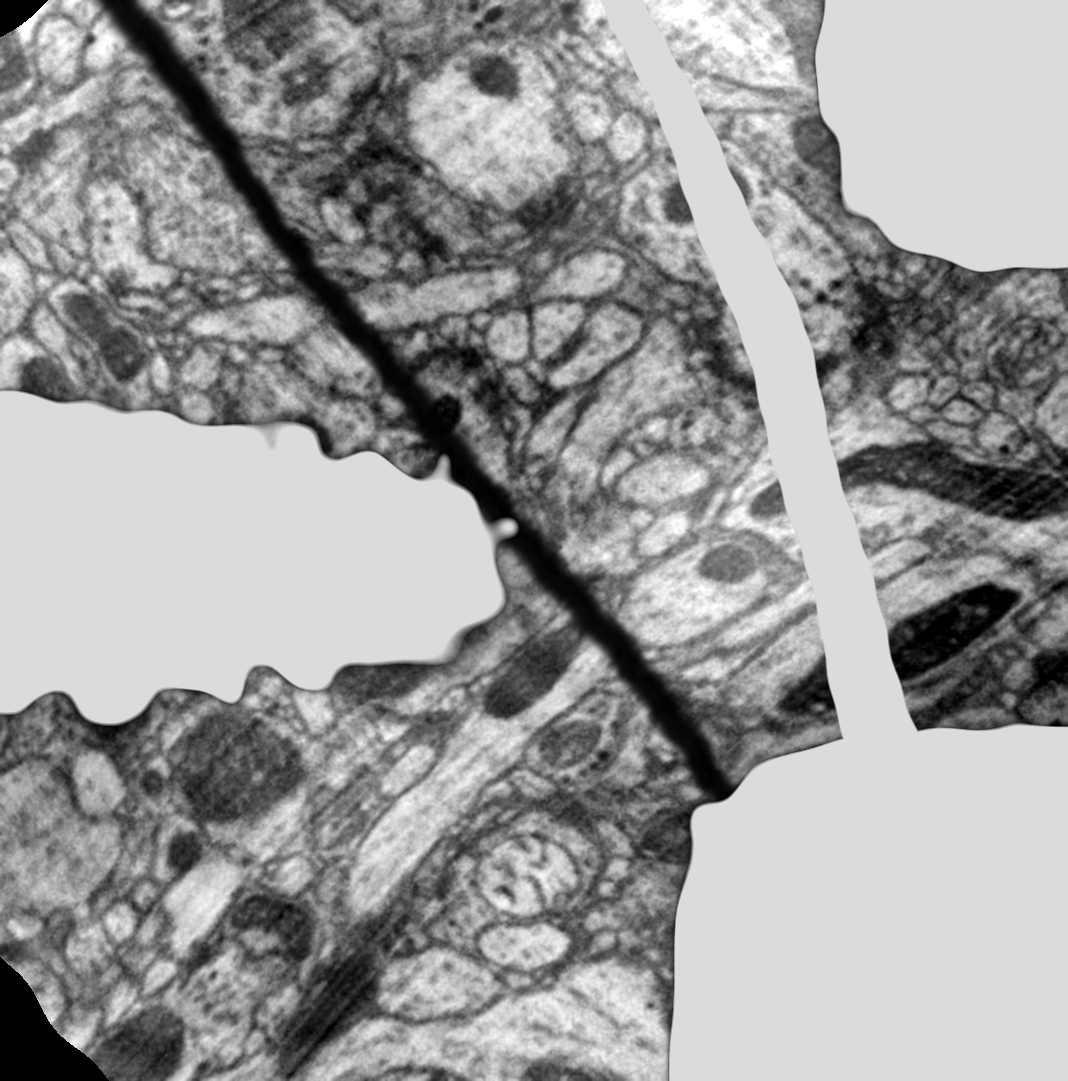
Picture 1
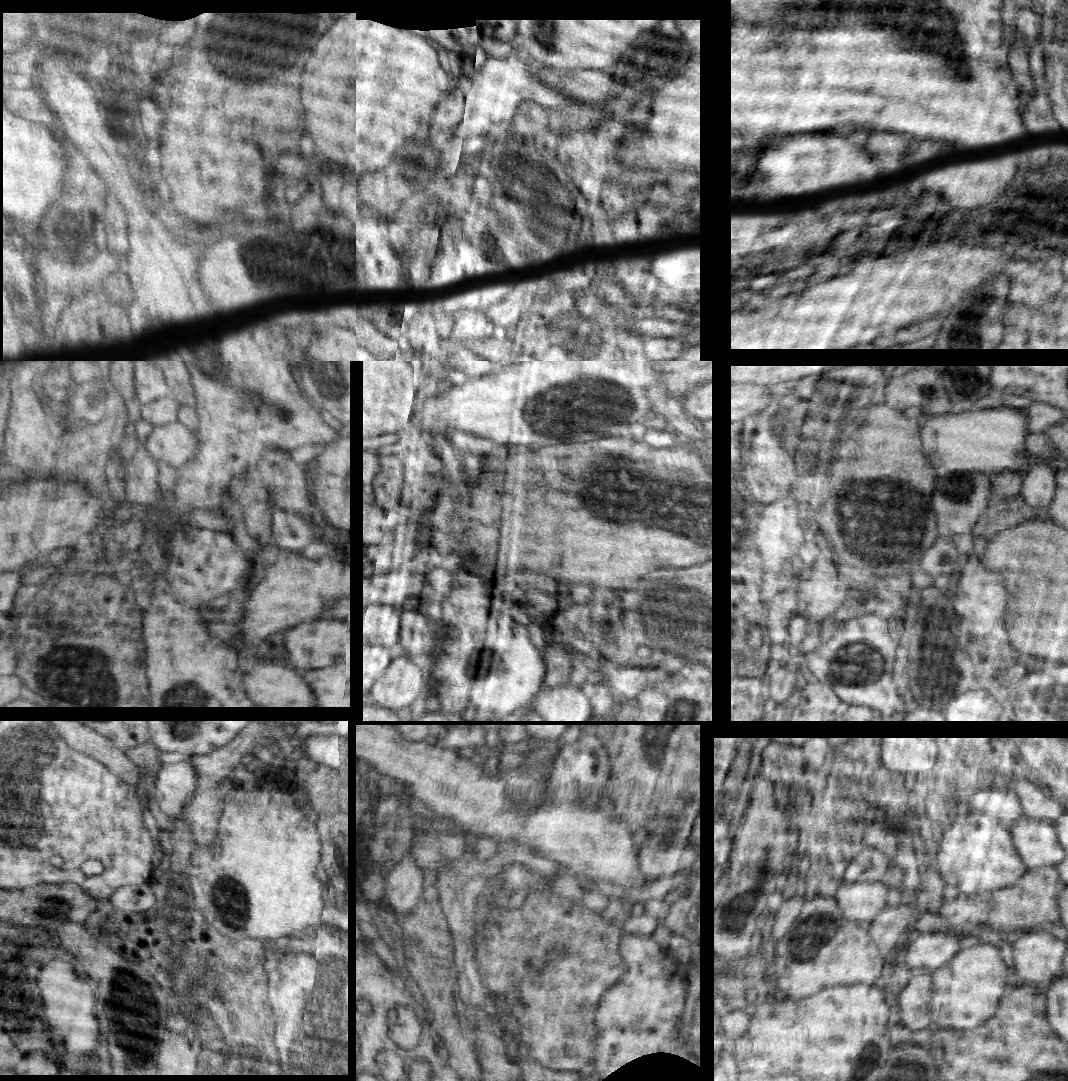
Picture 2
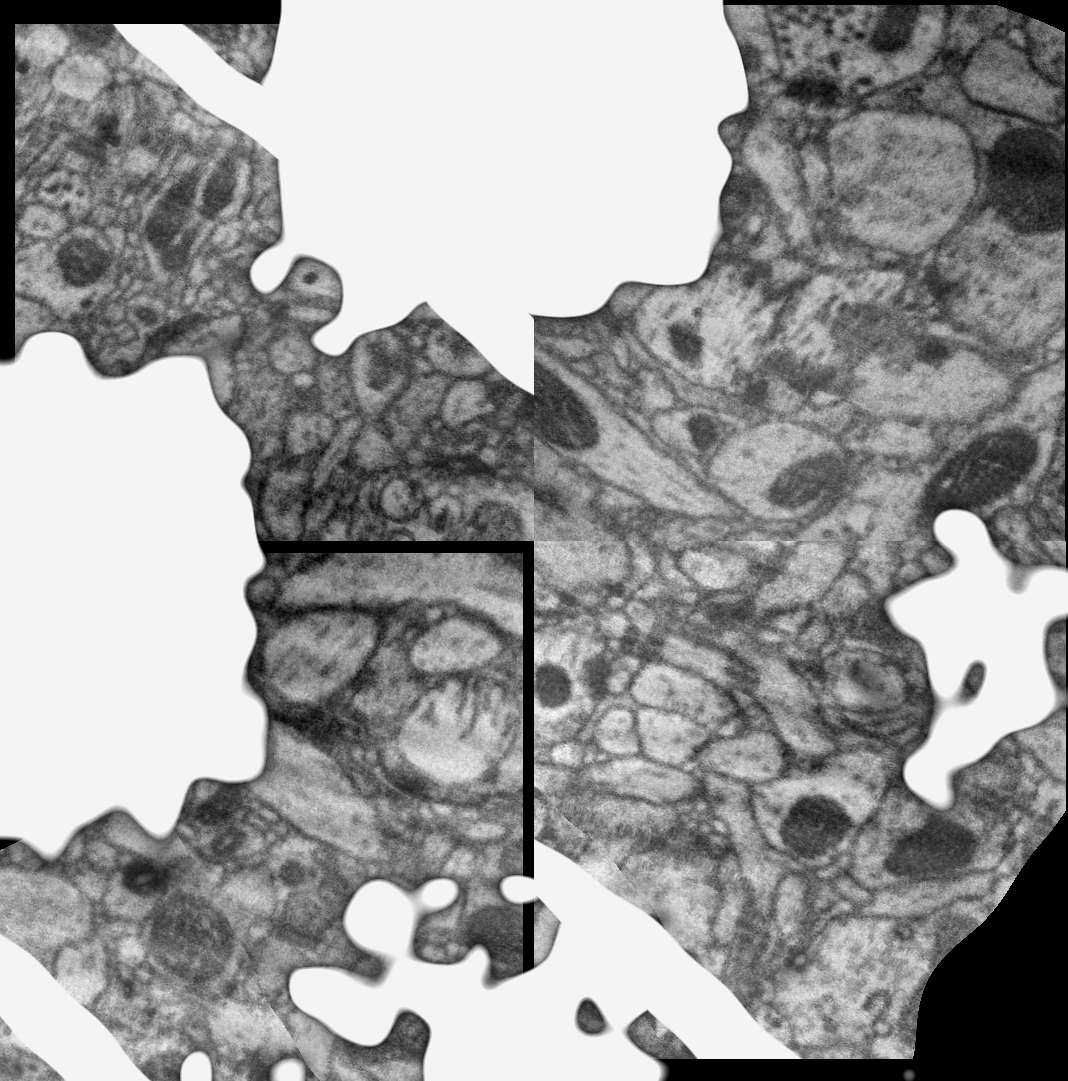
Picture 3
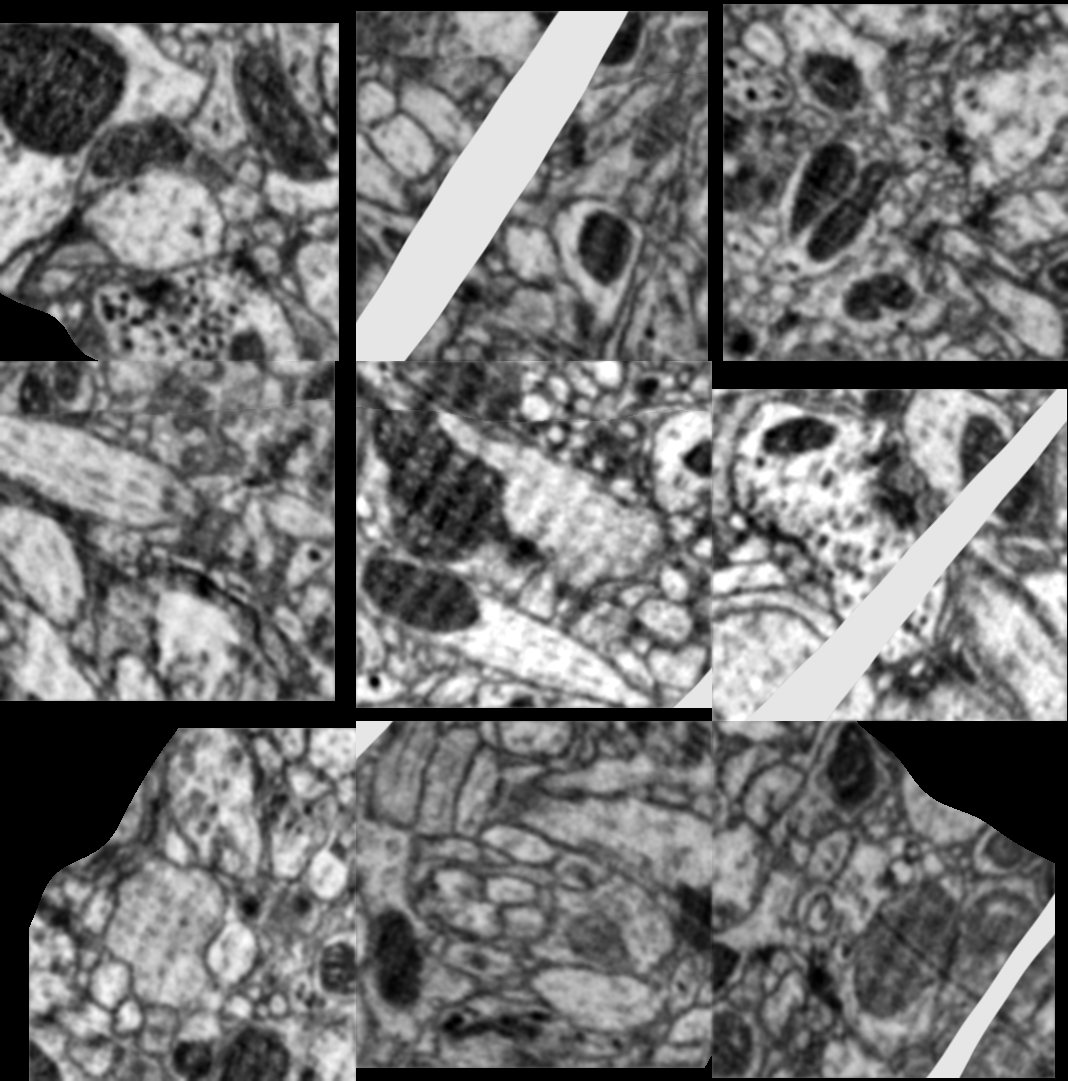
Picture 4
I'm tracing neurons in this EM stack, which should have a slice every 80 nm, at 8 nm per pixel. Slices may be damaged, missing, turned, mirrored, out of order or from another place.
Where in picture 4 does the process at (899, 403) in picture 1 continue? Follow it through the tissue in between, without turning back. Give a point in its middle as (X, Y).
(526, 846)

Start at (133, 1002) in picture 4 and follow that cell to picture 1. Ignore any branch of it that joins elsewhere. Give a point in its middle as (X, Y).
(121, 923)

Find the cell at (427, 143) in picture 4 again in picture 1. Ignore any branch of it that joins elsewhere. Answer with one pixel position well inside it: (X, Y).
(556, 325)

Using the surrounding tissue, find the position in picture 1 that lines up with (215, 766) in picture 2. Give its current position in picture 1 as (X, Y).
(603, 168)

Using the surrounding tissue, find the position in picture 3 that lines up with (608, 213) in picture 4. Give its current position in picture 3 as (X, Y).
(783, 850)

